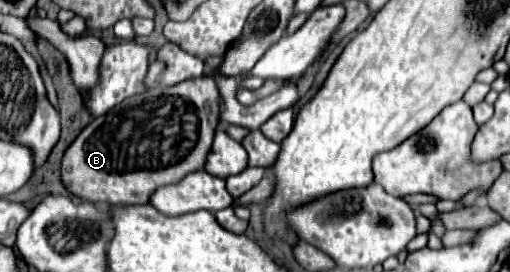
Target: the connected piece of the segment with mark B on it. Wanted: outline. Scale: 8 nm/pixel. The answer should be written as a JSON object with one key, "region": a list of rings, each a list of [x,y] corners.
{"region":[[[210,77],[188,79],[174,87],[154,87],[146,93],[124,99],[106,115],[96,117],[66,149],[62,159],[62,181],[76,197],[92,203],[108,205],[142,205],[162,185],[182,181],[184,175],[194,173],[206,165],[212,147],[214,131],[220,119],[220,93]]]}

